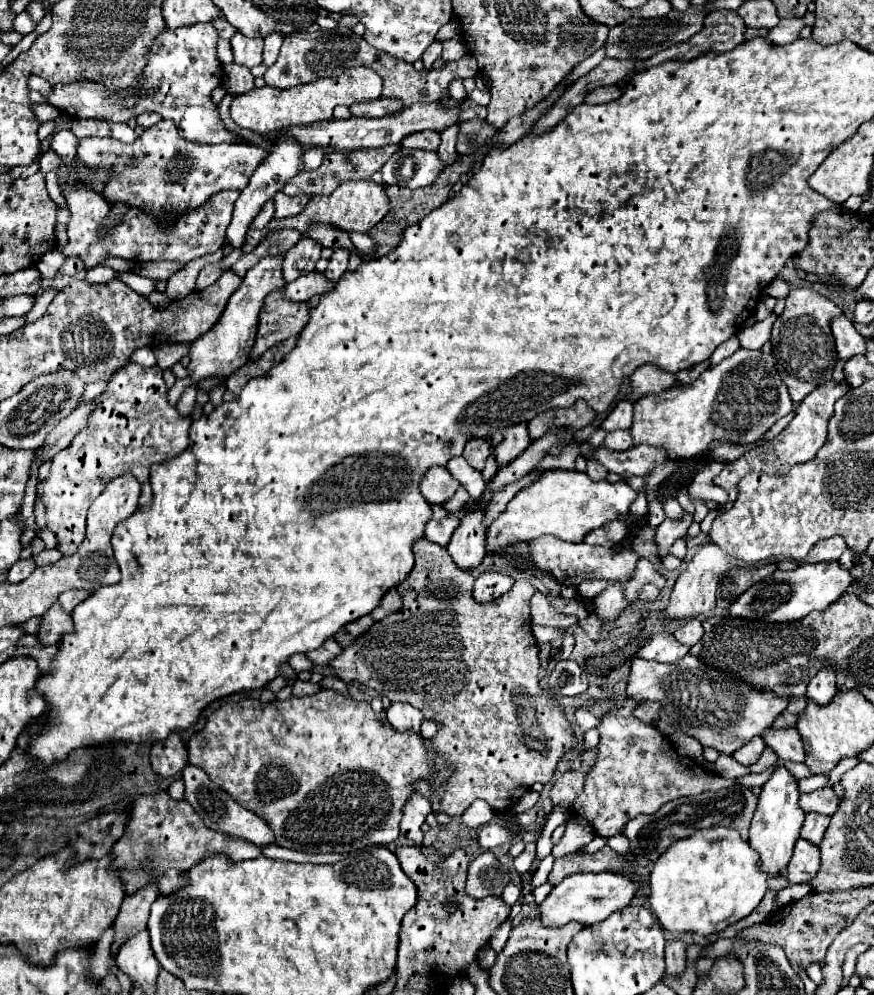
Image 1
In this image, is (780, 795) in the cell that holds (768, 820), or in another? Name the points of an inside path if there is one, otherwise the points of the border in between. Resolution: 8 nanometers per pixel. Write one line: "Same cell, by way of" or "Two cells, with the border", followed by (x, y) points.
Same cell, by way of (768, 808)

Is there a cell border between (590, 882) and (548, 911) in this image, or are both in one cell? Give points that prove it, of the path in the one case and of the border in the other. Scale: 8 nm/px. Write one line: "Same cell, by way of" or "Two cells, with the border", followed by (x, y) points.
Same cell, by way of (569, 904)

